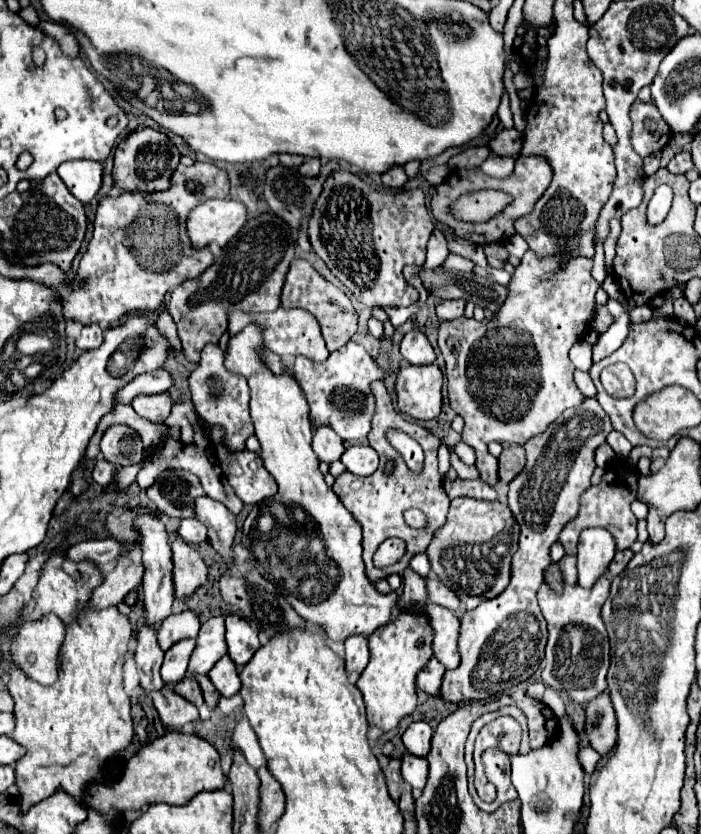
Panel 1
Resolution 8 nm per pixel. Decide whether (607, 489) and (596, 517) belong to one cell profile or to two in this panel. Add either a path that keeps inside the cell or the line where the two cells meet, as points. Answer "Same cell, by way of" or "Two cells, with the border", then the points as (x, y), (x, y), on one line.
Same cell, by way of (600, 521)

